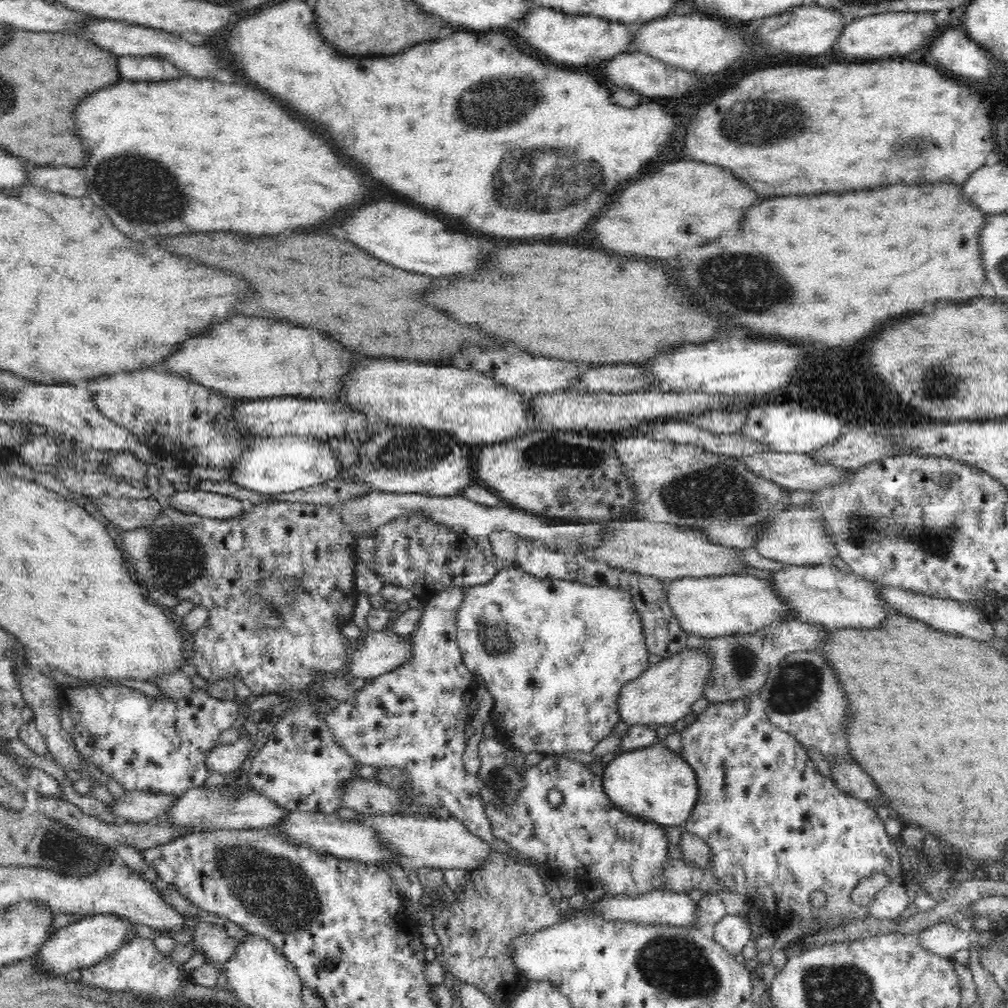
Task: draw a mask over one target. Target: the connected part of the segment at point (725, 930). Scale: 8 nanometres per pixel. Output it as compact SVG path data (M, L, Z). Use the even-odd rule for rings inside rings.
M727 914L714 926L714 940L726 949L726 952L740 956L744 946L750 942L752 928L747 917Z

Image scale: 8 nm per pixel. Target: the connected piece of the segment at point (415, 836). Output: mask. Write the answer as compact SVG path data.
M374 814L363 815L359 822L382 831L383 844L399 852L398 863L405 872L414 872L420 867L476 870L480 866L488 866L493 853L496 853L492 844L486 844L482 837L472 834L464 823L453 816L441 819L424 814Z

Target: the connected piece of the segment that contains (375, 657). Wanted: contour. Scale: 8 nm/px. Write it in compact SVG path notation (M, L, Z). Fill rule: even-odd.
M369 629L363 644L351 652L344 674L351 679L370 680L404 666L410 656L414 656L414 641L410 635Z

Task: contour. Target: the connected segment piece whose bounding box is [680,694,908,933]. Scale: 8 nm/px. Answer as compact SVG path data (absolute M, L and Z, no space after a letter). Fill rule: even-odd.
M759 694L749 696L747 699L725 703L709 703L706 710L698 714L698 718L681 731L680 735L684 746L684 751L680 754L694 768L698 776L698 785L700 786L696 808L694 808L694 812L692 812L689 820L686 820L683 828L685 831L692 832L707 842L713 851L713 856L715 856L712 861L712 869L714 869L716 877L720 881L724 881L728 891L744 896L748 900L747 904L750 907L755 904L756 908L763 914L763 924L766 929L776 931L776 929L780 928L780 925L784 926L786 922L814 920L814 925L809 933L820 933L822 931L831 931L836 925L845 924L848 922L846 918L854 920L871 916L881 919L901 919L907 914L908 894L906 894L906 886L902 883L901 876L899 875L902 867L901 853L890 833L886 831L884 820L878 817L874 808L868 806L867 801L844 793L832 778L824 777L820 774L817 767L810 760L807 750L794 737L788 735L786 731L782 731L771 724L765 704L762 702L762 697ZM880 873L890 875L890 884L882 888L880 892L877 892L872 901L867 905L852 901L852 892L860 884L860 880ZM815 890L822 890L826 894L827 899L824 906L813 906L810 903L810 896L812 896L812 892Z

